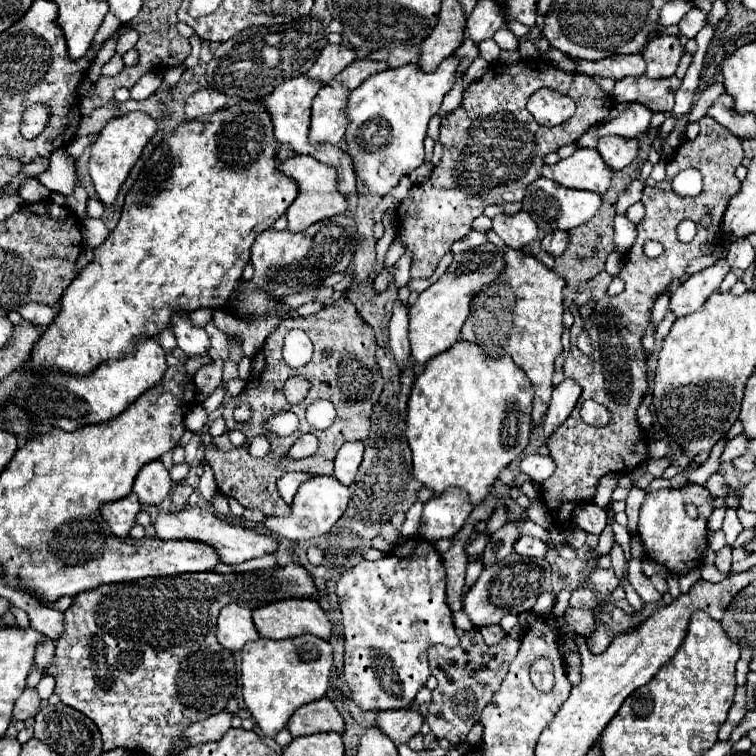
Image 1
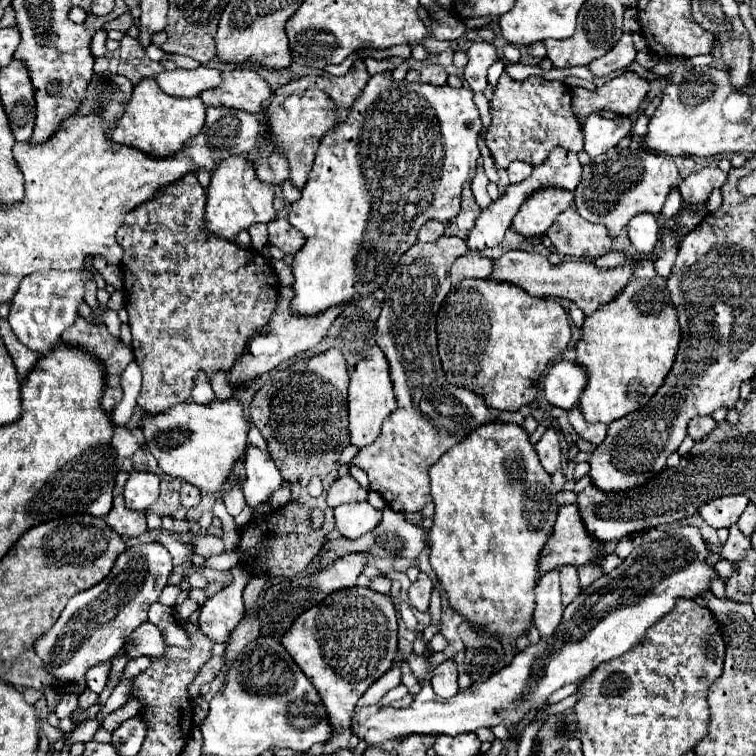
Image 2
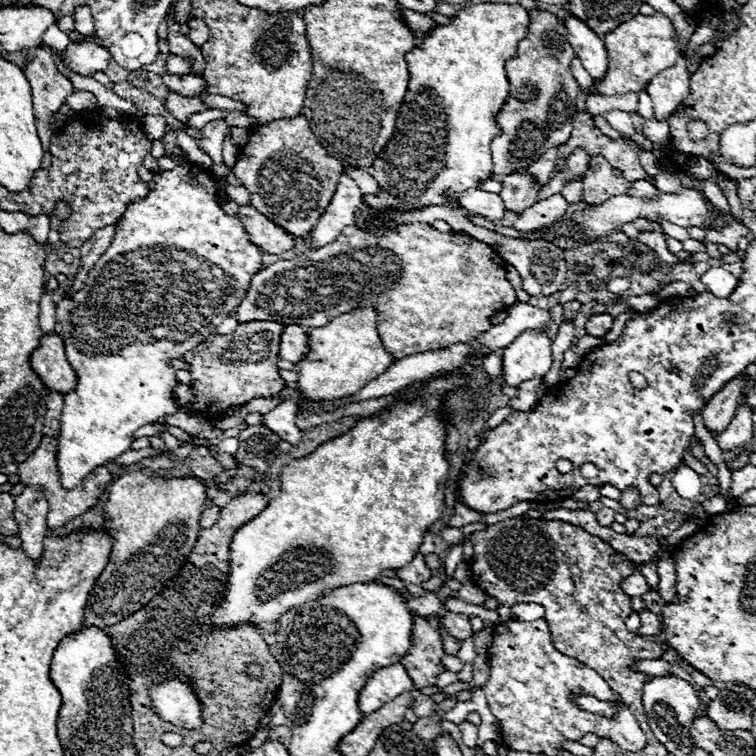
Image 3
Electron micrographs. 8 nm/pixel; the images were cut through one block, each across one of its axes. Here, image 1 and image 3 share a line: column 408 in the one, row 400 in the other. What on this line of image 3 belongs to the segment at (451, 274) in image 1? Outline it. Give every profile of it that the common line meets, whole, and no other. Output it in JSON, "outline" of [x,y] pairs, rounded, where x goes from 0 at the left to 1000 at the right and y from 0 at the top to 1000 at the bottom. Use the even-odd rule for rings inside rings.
{"outline":[[[476,407],[437,423],[429,434],[407,434],[407,468],[392,481],[394,516],[405,529],[444,530],[471,521],[489,503],[516,487],[521,474],[505,460],[495,407]]]}

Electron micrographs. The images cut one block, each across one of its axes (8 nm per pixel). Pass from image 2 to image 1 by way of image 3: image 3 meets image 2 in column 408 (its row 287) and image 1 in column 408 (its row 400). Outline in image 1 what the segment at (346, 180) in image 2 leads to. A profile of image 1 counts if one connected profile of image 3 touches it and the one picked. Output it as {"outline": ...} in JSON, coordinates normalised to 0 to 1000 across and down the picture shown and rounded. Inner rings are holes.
{"outline":[[[595,74],[590,77],[574,95],[558,95],[553,85],[537,85],[529,90],[513,90],[508,95],[492,98],[487,106],[481,106],[471,119],[466,119],[458,151],[463,153],[463,164],[458,172],[458,190],[460,204],[468,212],[468,225],[474,238],[487,246],[495,257],[513,257],[532,233],[540,233],[545,225],[550,225],[561,214],[561,183],[566,172],[569,156],[582,146],[585,130],[598,119],[603,108],[606,77]]]}

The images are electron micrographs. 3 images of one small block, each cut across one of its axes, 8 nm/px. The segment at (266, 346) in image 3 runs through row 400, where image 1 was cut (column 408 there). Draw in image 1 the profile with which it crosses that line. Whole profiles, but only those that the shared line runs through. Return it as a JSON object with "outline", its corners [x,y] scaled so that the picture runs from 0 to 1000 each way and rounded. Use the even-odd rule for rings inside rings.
{"outline":[[[720,77],[683,85],[656,82],[635,108],[627,108],[614,122],[608,143],[585,156],[582,188],[587,206],[571,225],[569,235],[542,251],[542,267],[537,270],[540,278],[526,283],[529,317],[537,331],[548,333],[545,368],[571,365],[582,341],[603,317],[622,307],[624,294],[640,280],[643,270],[651,270],[653,262],[664,259],[664,270],[690,267],[696,246],[714,235],[717,209],[735,201],[741,193],[762,188],[780,167],[804,156],[810,140],[810,127],[802,124],[780,101],[749,98],[730,90]],[[714,116],[730,116],[759,127],[765,172],[754,175],[743,167],[709,167],[706,156],[696,146],[696,135],[701,124]],[[608,280],[614,286],[608,286]]]}

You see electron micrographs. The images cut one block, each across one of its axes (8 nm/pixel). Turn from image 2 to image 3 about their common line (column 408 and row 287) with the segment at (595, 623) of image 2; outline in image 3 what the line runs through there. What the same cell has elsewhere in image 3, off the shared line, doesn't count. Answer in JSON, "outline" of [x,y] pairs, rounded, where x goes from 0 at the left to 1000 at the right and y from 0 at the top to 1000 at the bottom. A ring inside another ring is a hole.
{"outline":[[[942,352],[937,354],[931,362],[929,362],[929,376],[937,381],[939,389],[944,389],[947,394],[963,394],[974,376],[976,376],[976,368],[971,362],[966,362],[963,357],[952,354],[952,352]]]}

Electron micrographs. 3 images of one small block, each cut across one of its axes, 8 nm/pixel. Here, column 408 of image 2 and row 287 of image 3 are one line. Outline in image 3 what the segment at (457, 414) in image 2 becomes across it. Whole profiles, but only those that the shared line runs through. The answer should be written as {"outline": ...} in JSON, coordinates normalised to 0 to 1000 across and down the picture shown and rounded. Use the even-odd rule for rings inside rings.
{"outline":[[[548,294],[548,296],[537,296],[537,299],[529,299],[526,304],[511,310],[511,312],[495,312],[489,307],[479,307],[476,302],[471,299],[458,299],[450,312],[421,328],[421,331],[413,331],[402,339],[392,339],[389,344],[368,344],[362,347],[360,352],[349,352],[339,365],[333,365],[331,370],[331,381],[320,397],[320,402],[315,405],[315,426],[333,426],[333,423],[360,423],[360,426],[370,426],[370,429],[394,429],[394,431],[431,431],[439,421],[450,418],[450,415],[458,415],[458,413],[466,413],[471,407],[484,407],[484,405],[495,405],[497,413],[500,413],[500,444],[505,450],[505,458],[521,471],[521,474],[534,474],[534,471],[542,471],[542,468],[550,468],[550,466],[566,466],[566,463],[579,463],[579,460],[593,460],[595,455],[603,455],[603,452],[619,452],[624,447],[632,447],[638,439],[648,437],[648,421],[667,410],[669,405],[677,405],[683,399],[683,384],[675,378],[675,373],[669,370],[669,347],[664,344],[664,339],[643,320],[635,320],[624,312],[619,312],[616,307],[593,307],[593,310],[585,310],[579,304],[574,304],[569,296],[558,296],[558,294]]]}

